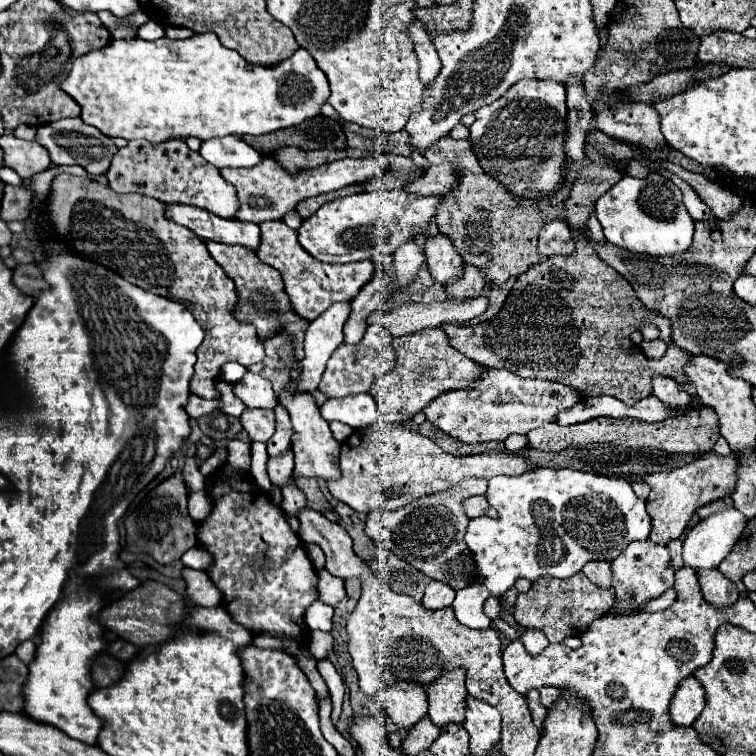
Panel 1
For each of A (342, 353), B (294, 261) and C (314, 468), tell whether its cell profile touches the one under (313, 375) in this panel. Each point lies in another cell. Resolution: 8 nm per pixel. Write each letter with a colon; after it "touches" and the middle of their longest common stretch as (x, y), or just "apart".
A: touches (326, 363)
B: touches (328, 308)
C: touches (295, 393)

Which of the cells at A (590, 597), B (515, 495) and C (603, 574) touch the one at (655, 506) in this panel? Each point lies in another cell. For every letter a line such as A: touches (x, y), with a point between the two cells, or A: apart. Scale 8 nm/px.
A: apart
B: touches (650, 520)
C: apart

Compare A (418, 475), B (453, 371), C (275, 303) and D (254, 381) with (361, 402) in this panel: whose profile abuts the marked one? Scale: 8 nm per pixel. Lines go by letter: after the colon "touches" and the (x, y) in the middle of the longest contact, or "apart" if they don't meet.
A: touches (368, 426)
B: touches (376, 404)
C: apart
D: apart

